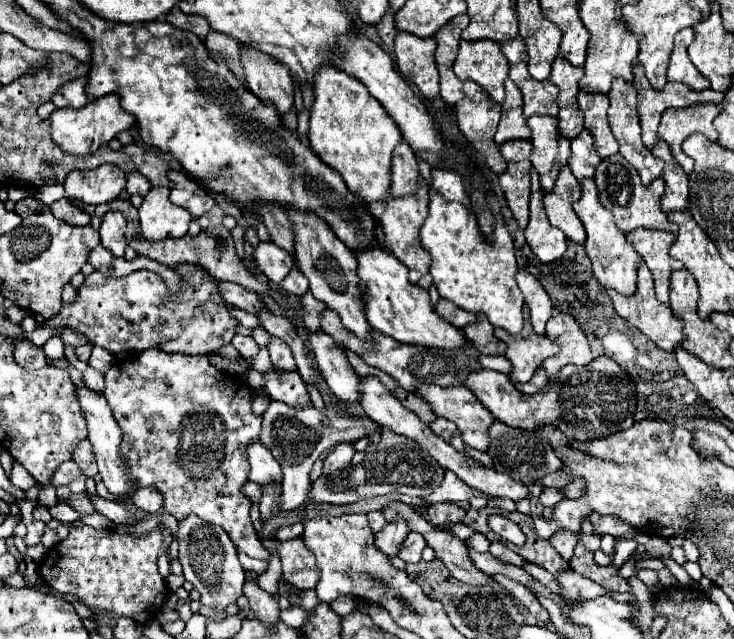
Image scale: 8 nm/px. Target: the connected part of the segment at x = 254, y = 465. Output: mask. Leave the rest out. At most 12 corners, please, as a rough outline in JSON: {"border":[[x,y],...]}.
{"border":[[261,442],[249,454],[251,482],[283,480],[279,462]]}

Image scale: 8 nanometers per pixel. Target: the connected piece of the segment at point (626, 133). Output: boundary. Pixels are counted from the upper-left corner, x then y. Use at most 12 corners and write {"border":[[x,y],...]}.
{"border":[[617,78],[609,96],[609,126],[621,156],[643,184],[659,178],[663,160],[641,142],[637,90]]}

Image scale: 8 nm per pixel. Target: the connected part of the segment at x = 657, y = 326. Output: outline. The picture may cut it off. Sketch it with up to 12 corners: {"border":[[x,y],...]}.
{"border":[[647,266],[631,296],[607,290],[615,312],[659,348],[683,340],[683,320],[655,298]]}

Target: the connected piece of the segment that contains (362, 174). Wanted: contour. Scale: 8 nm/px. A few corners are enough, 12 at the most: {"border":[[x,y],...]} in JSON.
{"border":[[317,70],[309,144],[365,202],[391,190],[397,124]]}

